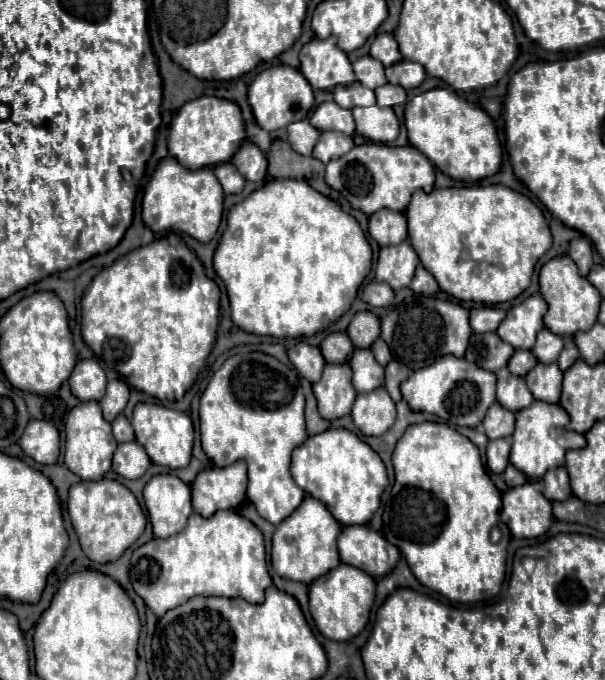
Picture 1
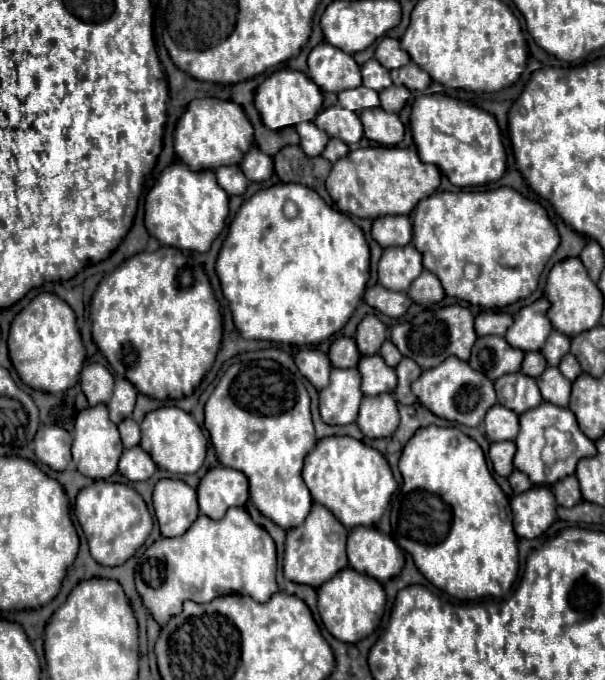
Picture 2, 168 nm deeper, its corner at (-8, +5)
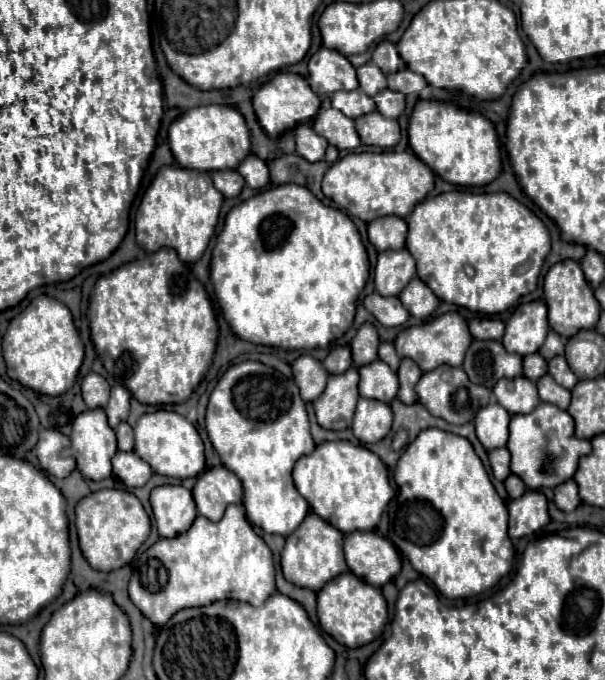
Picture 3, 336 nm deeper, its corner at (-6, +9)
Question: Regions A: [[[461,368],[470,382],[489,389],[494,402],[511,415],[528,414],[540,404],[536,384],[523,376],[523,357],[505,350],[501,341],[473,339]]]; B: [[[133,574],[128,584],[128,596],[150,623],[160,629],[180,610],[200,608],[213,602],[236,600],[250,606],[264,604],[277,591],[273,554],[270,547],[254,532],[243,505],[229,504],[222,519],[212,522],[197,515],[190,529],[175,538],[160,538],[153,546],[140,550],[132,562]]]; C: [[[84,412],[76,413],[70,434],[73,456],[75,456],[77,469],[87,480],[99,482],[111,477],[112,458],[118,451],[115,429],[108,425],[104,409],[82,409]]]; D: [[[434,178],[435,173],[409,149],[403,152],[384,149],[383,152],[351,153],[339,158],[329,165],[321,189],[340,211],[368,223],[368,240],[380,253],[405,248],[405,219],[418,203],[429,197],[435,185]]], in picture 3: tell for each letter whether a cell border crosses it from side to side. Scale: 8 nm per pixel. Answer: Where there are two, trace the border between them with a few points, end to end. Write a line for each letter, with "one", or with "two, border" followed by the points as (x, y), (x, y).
A: two, border (522, 376), (503, 377), (491, 390)
B: one
C: one
D: two, border (404, 219), (398, 215), (383, 215), (376, 217), (368, 223)

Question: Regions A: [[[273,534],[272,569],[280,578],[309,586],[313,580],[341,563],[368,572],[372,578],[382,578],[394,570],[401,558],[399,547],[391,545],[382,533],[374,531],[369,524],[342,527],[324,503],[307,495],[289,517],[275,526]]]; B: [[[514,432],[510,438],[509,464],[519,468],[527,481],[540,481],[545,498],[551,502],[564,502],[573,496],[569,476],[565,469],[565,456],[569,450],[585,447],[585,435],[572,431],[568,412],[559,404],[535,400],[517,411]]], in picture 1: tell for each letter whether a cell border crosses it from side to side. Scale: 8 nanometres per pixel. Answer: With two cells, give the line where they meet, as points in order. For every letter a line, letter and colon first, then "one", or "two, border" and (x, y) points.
A: two, border (342, 527), (335, 541), (341, 562)
B: two, border (564, 466), (560, 465), (550, 468), (540, 480)

